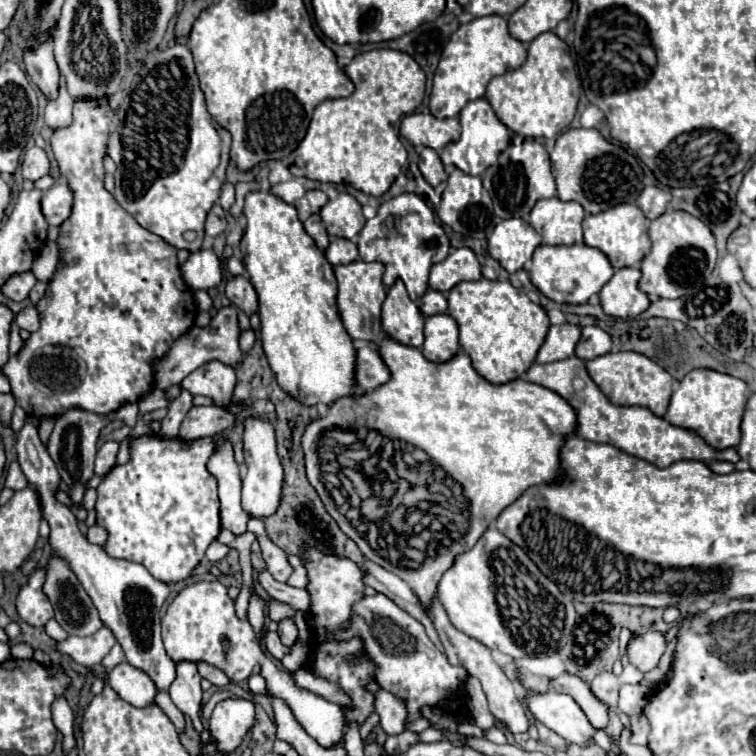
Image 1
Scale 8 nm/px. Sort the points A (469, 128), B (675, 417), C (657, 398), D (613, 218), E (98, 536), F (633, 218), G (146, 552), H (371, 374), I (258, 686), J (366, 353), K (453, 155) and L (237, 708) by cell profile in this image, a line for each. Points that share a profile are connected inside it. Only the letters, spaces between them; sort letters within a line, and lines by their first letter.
A K
B
C
D F
E
G
H J
I
L

